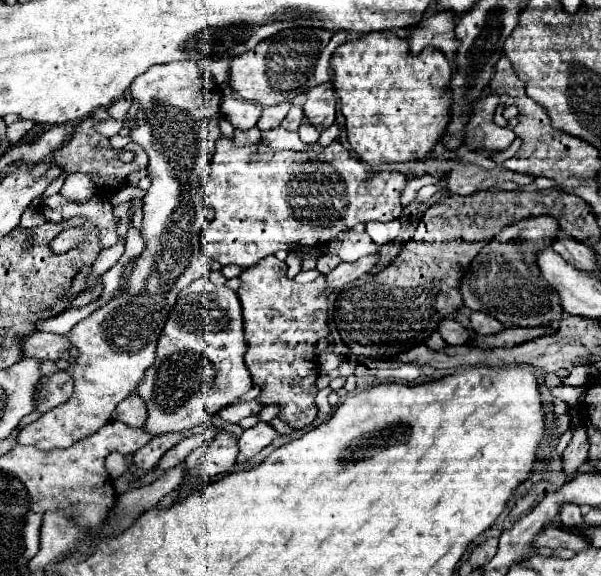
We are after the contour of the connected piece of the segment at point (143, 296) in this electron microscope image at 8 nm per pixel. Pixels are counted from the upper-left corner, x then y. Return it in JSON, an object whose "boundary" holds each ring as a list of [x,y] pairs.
{"boundary":[[[191,60],[151,66],[147,74],[135,78],[135,82],[131,84],[131,96],[135,102],[139,102],[145,114],[145,124],[131,130],[131,140],[141,144],[149,154],[147,170],[151,186],[143,196],[143,230],[141,230],[141,236],[145,240],[145,250],[135,260],[135,266],[127,278],[127,290],[123,290],[121,296],[113,298],[103,308],[97,308],[85,320],[77,322],[75,328],[67,334],[73,340],[75,348],[79,350],[77,364],[67,368],[73,374],[75,392],[65,404],[45,412],[37,422],[25,426],[17,436],[19,444],[43,450],[69,448],[71,444],[95,434],[101,426],[109,424],[117,404],[129,398],[131,394],[137,394],[137,386],[143,380],[145,370],[155,362],[157,340],[167,322],[169,312],[177,302],[179,290],[187,288],[193,280],[205,276],[211,270],[211,262],[201,250],[201,232],[203,226],[211,220],[213,210],[211,206],[205,204],[203,194],[199,190],[199,172],[203,172],[203,168],[211,160],[215,140],[221,134],[217,128],[217,120],[221,118],[221,108],[211,102],[211,96],[221,92],[219,90],[203,92],[207,86],[209,84],[201,74],[199,64]]]}

